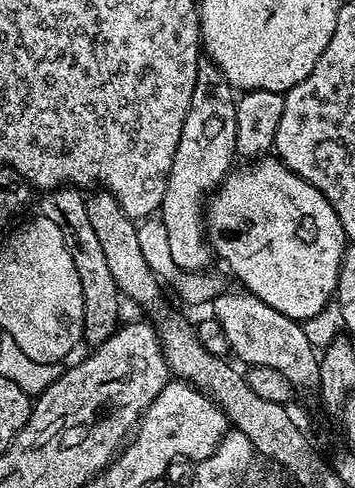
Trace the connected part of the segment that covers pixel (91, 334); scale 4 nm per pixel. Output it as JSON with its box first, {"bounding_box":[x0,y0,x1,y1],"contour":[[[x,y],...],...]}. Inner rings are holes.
{"bounding_box":[38,185,121,345],"contour":[[[68,185],[56,187],[53,191],[42,192],[41,198],[43,200],[39,203],[38,214],[42,218],[53,221],[53,225],[61,229],[61,237],[65,237],[65,249],[69,249],[69,257],[73,257],[77,277],[81,277],[83,339],[91,342],[91,345],[103,343],[121,326],[121,320],[119,320],[121,296],[117,289],[117,281],[113,281],[113,273],[109,273],[109,264],[105,262],[105,252],[93,233],[93,225],[89,225],[89,209],[84,192],[78,186]]]}

